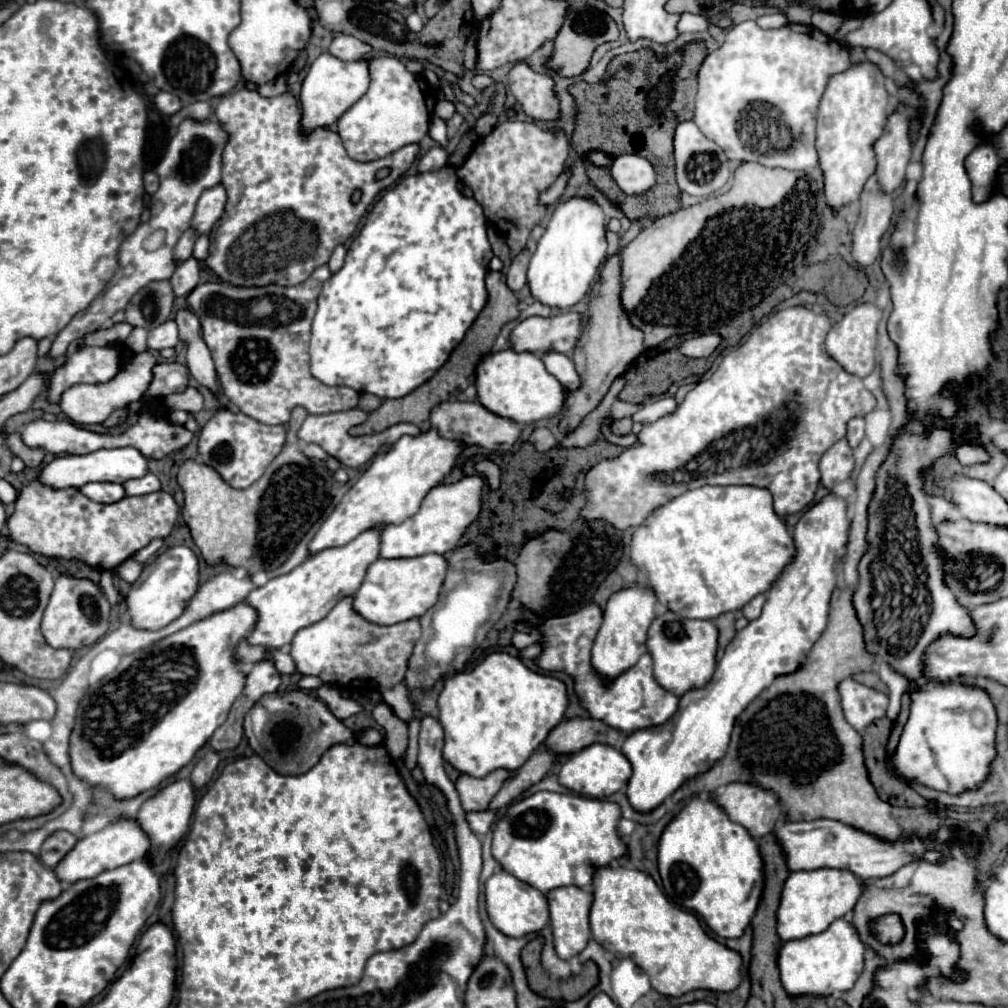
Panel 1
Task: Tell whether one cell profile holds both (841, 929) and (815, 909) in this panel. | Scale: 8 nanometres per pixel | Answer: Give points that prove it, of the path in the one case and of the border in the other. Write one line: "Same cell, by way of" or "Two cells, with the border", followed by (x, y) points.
Two cells, with the border (781, 943), (795, 939), (804, 939), (809, 935), (818, 935), (826, 931), (834, 920), (841, 917), (849, 918)

